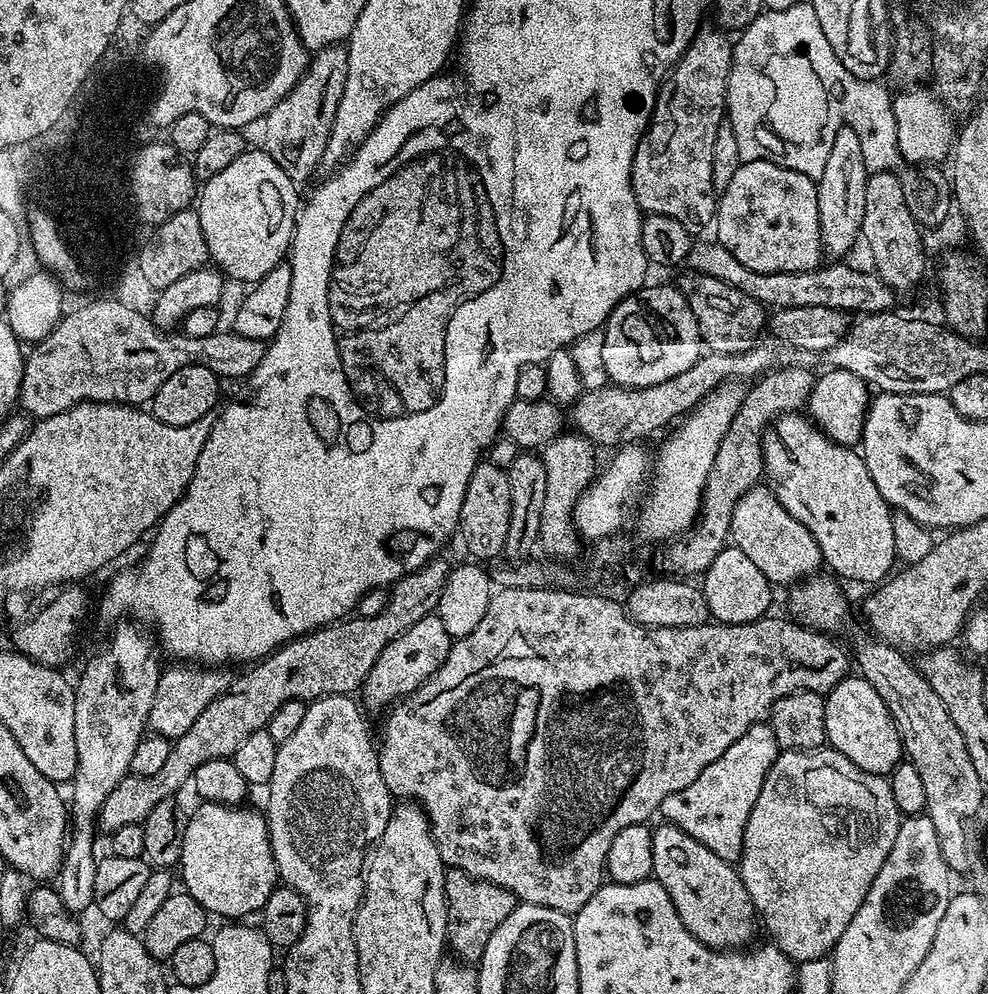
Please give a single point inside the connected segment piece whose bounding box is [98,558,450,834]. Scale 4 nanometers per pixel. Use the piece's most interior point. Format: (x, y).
(335, 659)

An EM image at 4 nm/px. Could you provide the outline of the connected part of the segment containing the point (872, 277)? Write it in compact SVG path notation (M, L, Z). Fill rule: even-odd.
M718 242L712 244L693 243L686 261L689 269L701 276L718 278L718 282L726 282L742 294L750 294L765 309L797 308L798 306L830 306L849 314L867 314L869 312L886 312L895 307L896 294L886 282L882 282L875 271L863 272L860 268L851 268L848 262L828 262L809 272L775 272L762 274L758 270L750 270L750 266L742 266L726 246Z

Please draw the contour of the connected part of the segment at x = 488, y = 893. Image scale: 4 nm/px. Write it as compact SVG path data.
M448 868L444 873L444 897L448 903L448 934L446 944L449 949L457 952L455 955L464 962L479 962L486 950L486 942L490 942L490 934L510 918L510 914L518 903L516 895L502 886L498 886L489 880L479 880L470 874L466 874L460 868Z

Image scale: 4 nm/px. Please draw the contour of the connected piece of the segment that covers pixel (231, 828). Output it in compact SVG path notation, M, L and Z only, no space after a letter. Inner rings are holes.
M230 804L199 805L196 813L187 817L184 837L181 842L181 856L178 871L184 879L183 891L189 892L213 917L248 918L251 912L259 913L266 898L278 887L278 873L272 843L268 840L268 821L263 811L255 812L249 806Z

